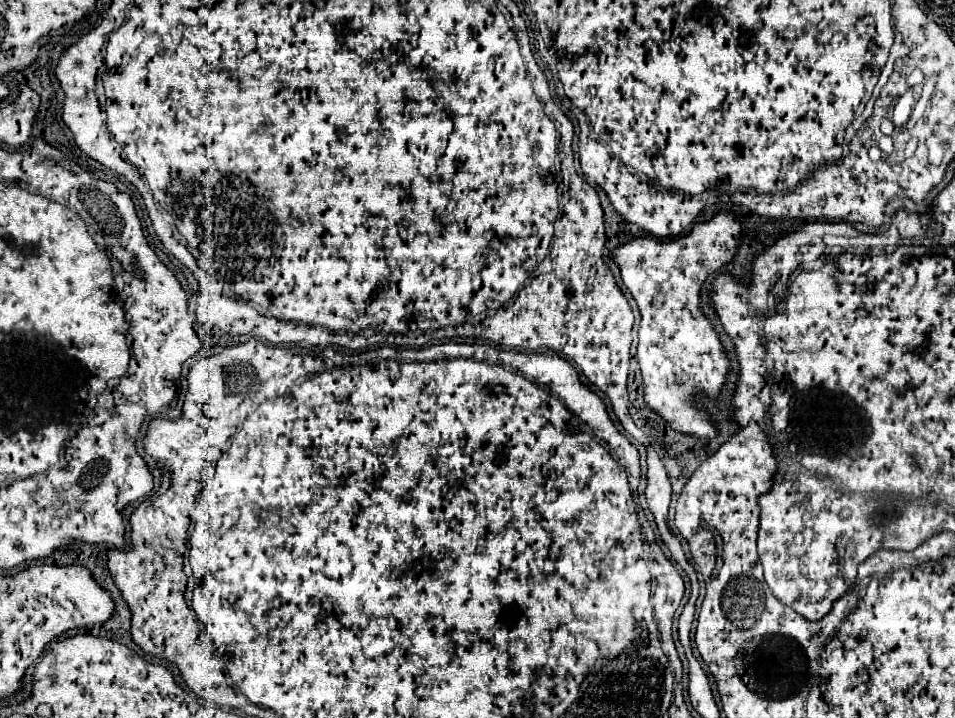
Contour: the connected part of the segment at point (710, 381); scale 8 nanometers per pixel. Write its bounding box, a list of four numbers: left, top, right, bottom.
[614,213,742,439]

